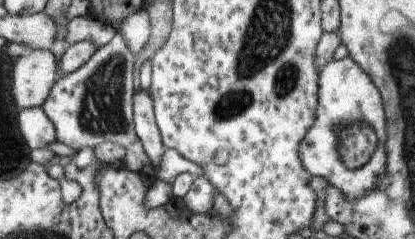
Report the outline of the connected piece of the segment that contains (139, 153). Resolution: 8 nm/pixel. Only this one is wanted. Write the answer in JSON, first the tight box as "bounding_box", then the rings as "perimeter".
{"bounding_box":[40,31,149,173],"perimeter":[[[117,31],[109,43],[96,48],[80,68],[57,78],[40,108],[53,126],[57,143],[76,152],[105,142],[119,144],[125,148],[124,166],[130,172],[139,173],[142,166],[149,165],[149,158],[143,152],[132,124],[133,57]]]}

